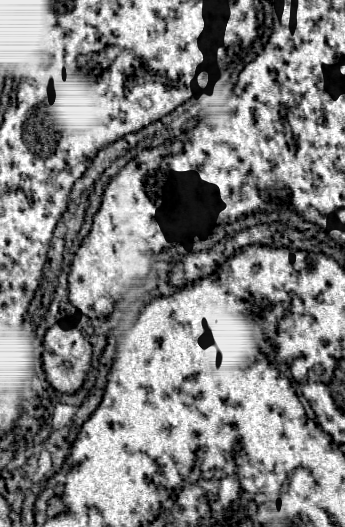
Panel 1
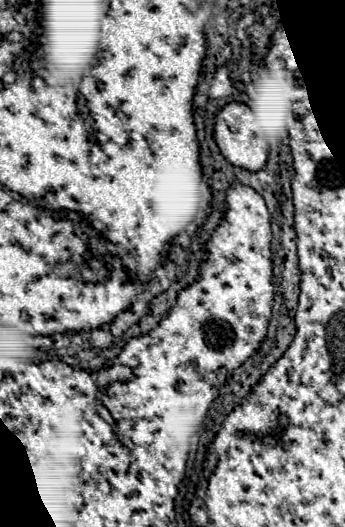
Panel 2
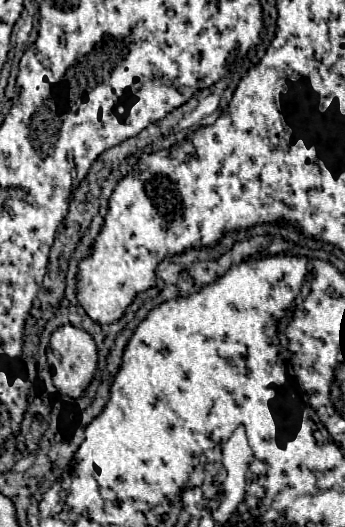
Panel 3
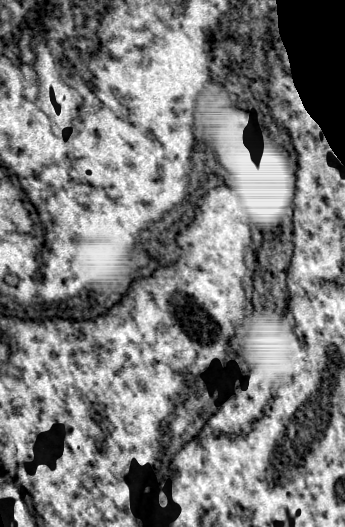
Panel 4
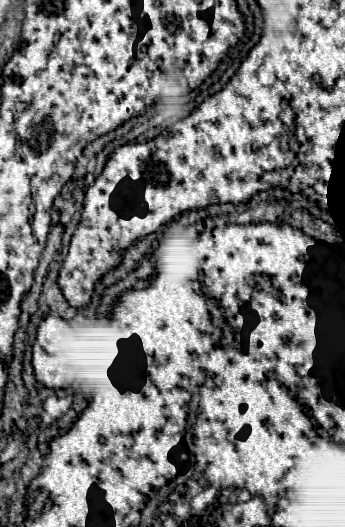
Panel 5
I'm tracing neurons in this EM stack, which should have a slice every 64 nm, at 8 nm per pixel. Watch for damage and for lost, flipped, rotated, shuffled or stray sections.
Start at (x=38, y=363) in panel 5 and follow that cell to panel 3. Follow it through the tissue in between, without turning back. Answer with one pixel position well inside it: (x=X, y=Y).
(x=73, y=357)

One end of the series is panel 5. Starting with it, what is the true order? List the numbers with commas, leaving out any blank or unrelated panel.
5, 2, 1, 3, 4

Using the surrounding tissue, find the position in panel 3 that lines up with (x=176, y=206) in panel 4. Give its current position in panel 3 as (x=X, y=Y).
(x=153, y=318)

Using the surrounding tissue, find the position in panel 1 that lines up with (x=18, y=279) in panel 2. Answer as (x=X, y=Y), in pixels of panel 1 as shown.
(x=321, y=308)

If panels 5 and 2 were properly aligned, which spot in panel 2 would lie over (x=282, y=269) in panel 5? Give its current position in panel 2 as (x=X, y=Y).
(x=69, y=300)

